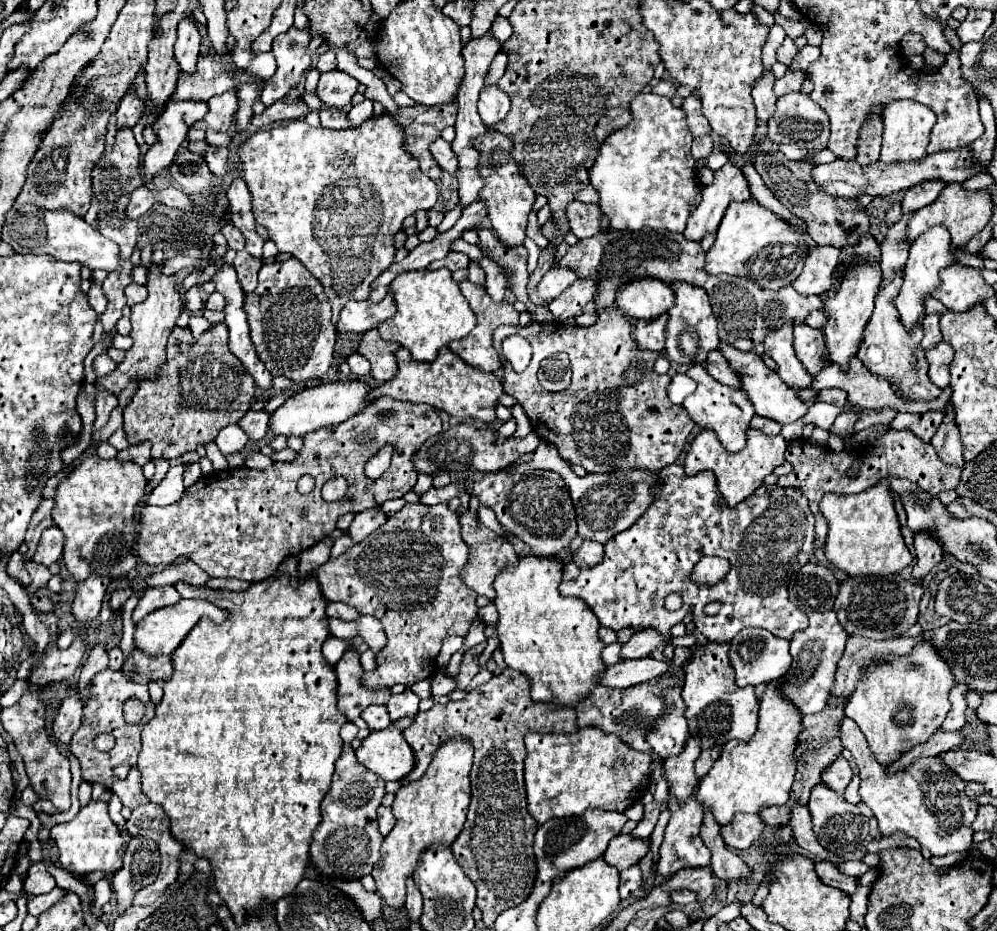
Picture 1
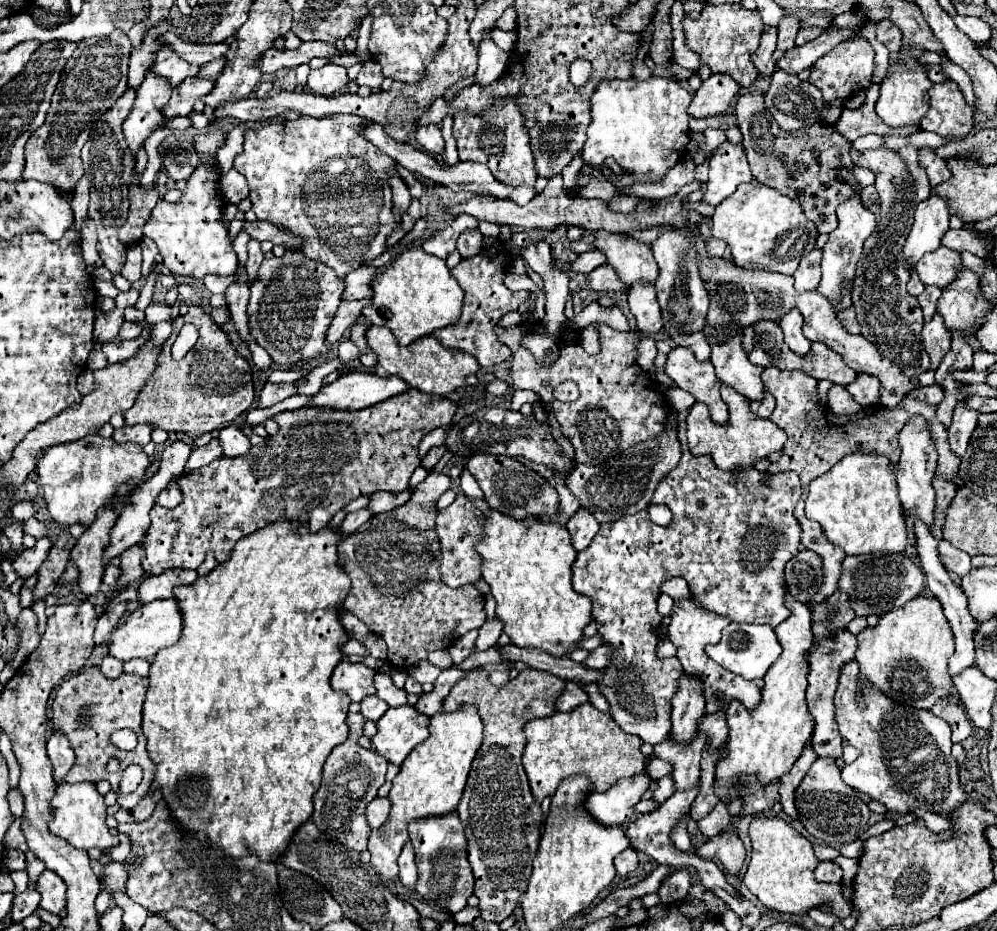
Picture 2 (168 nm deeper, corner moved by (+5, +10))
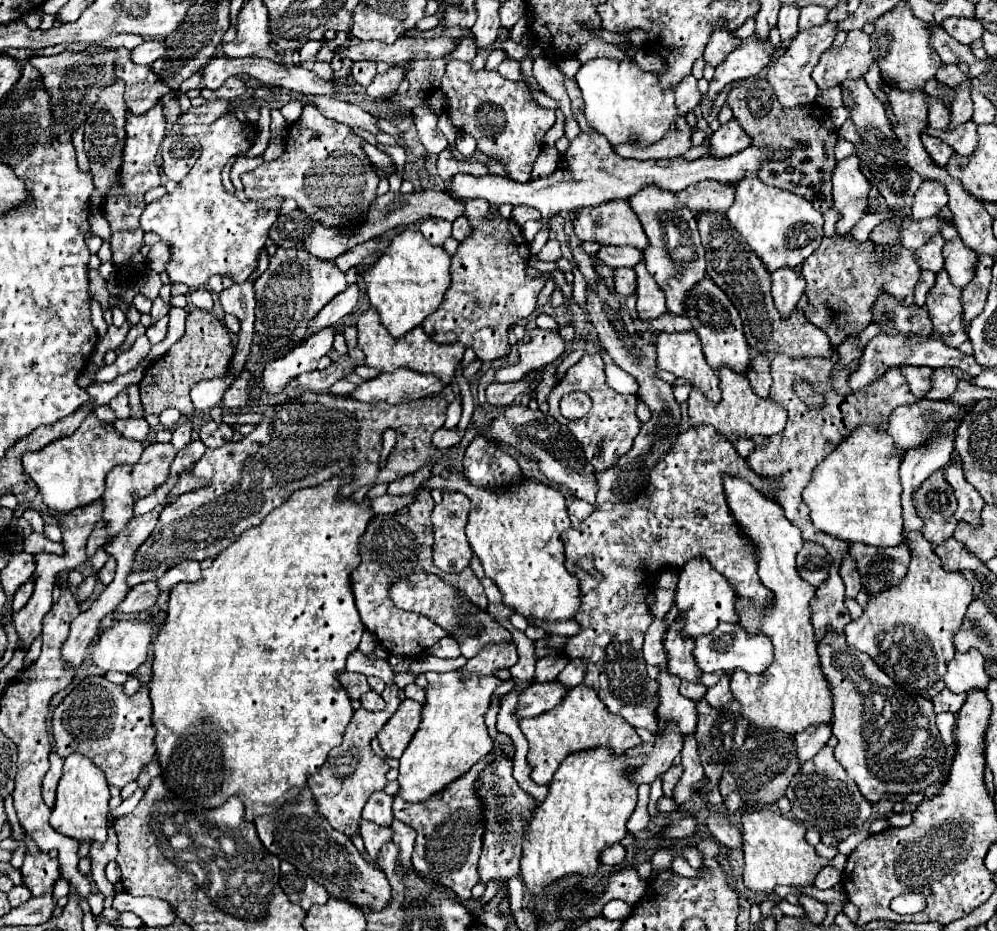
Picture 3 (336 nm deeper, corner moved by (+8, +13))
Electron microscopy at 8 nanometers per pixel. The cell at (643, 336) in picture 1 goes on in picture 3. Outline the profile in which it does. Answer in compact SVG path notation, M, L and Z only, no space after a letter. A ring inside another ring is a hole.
M643 260L635 266L635 274L637 274L637 292L635 292L637 294L637 314L639 314L639 320L651 322L667 312L665 296L655 284L653 276L645 270Z

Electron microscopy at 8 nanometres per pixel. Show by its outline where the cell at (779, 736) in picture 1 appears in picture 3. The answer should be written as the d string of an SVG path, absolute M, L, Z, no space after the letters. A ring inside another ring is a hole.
M725 476L725 492L727 492L729 508L731 508L737 524L743 526L743 532L757 546L757 552L759 552L757 574L759 574L763 586L767 586L775 594L775 604L767 612L751 612L751 608L747 608L747 604L743 604L743 600L737 600L739 614L741 614L739 624L749 628L749 632L765 632L773 642L775 660L767 668L767 672L763 672L759 676L751 676L747 672L733 672L731 692L733 692L733 698L741 704L741 716L747 720L747 736L759 738L759 736L771 734L771 732L795 736L799 732L805 732L811 726L825 724L827 720L833 718L833 700L831 700L831 694L829 694L829 688L827 688L827 680L821 672L821 664L819 664L817 650L815 650L817 644L815 644L815 638L813 638L813 624L811 624L811 616L809 616L809 600L815 596L815 588L811 584L807 584L803 578L799 578L797 568L795 568L795 556L803 548L803 536L783 516L783 508L777 502L761 496L761 492L751 488L751 484L747 484L745 480Z

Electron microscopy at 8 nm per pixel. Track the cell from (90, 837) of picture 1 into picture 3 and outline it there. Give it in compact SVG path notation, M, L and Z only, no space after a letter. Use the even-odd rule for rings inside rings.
M71 754L65 758L65 764L63 764L63 776L57 784L57 798L55 798L55 806L51 810L49 824L55 832L75 838L79 842L85 842L85 840L105 842L107 828L109 828L107 802L109 802L109 786L107 786L107 780L105 780L105 774L101 772L101 768L97 768L85 756Z

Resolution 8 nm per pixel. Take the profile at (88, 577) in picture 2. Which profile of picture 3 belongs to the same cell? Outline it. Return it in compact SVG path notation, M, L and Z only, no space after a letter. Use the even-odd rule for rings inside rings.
M149 442L141 454L141 460L133 466L115 466L107 474L105 482L105 492L103 492L103 520L105 520L105 530L107 530L107 542L115 540L115 536L127 528L127 524L133 518L133 504L135 500L147 496L151 490L161 486L167 480L169 466L175 458L175 450L171 444L161 444L161 442Z

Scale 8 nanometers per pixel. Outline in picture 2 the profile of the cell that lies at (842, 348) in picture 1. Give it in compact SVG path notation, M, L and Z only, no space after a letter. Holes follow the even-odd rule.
M852 195L850 199L842 201L838 205L836 213L838 213L838 227L836 227L836 231L830 233L830 239L822 249L824 251L824 257L822 257L822 281L820 281L818 293L826 295L826 299L836 299L838 301L840 295L844 293L842 291L842 281L854 277L856 263L858 263L858 259L862 255L862 245L876 229L876 217L874 217L872 211L868 211L862 205L860 195Z

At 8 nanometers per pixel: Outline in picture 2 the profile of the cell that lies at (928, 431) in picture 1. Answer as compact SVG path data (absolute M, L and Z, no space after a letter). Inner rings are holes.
M930 385L930 387L920 387L918 391L912 391L908 397L914 397L914 399L920 399L920 401L926 401L926 403L932 403L932 405L938 405L944 397L944 391L940 385Z

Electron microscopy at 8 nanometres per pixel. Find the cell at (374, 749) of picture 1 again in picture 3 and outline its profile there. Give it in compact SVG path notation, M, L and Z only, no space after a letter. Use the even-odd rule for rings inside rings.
M405 698L395 710L395 714L379 730L377 740L389 758L401 758L403 750L407 748L407 744L419 728L421 710L423 704Z

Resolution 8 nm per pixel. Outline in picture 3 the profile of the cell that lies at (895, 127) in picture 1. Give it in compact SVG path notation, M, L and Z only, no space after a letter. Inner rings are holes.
M899 4L895 10L887 12L887 16L881 16L873 24L875 32L871 34L871 54L879 66L881 80L899 92L923 90L927 80L931 80L941 66L939 56L929 46L929 24L917 20L907 4Z

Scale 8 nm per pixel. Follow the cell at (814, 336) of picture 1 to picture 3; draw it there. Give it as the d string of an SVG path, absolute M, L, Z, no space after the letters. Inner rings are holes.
M781 268L779 272L773 272L771 278L773 278L771 292L775 308L779 310L781 316L791 316L793 310L797 308L799 298L805 292L805 280L797 276L797 272L791 268Z

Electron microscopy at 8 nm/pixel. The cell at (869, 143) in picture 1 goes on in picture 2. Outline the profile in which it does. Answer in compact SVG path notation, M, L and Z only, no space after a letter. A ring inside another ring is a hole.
M883 19L876 24L876 39L890 51L888 67L890 69L895 65L902 46L901 32L891 21Z

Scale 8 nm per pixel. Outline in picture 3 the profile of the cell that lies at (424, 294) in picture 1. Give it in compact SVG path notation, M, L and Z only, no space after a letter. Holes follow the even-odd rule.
M405 230L393 238L377 264L363 274L369 302L379 312L381 324L395 338L421 326L421 322L439 308L451 282L449 264L451 258L445 254L443 246L427 244L419 230Z

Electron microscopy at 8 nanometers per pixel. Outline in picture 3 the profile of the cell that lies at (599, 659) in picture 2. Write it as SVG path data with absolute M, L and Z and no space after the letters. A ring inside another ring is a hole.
M569 660L569 664L561 670L557 680L561 684L567 684L567 688L575 688L575 686L579 686L583 682L585 670L587 670L587 664L583 660Z

